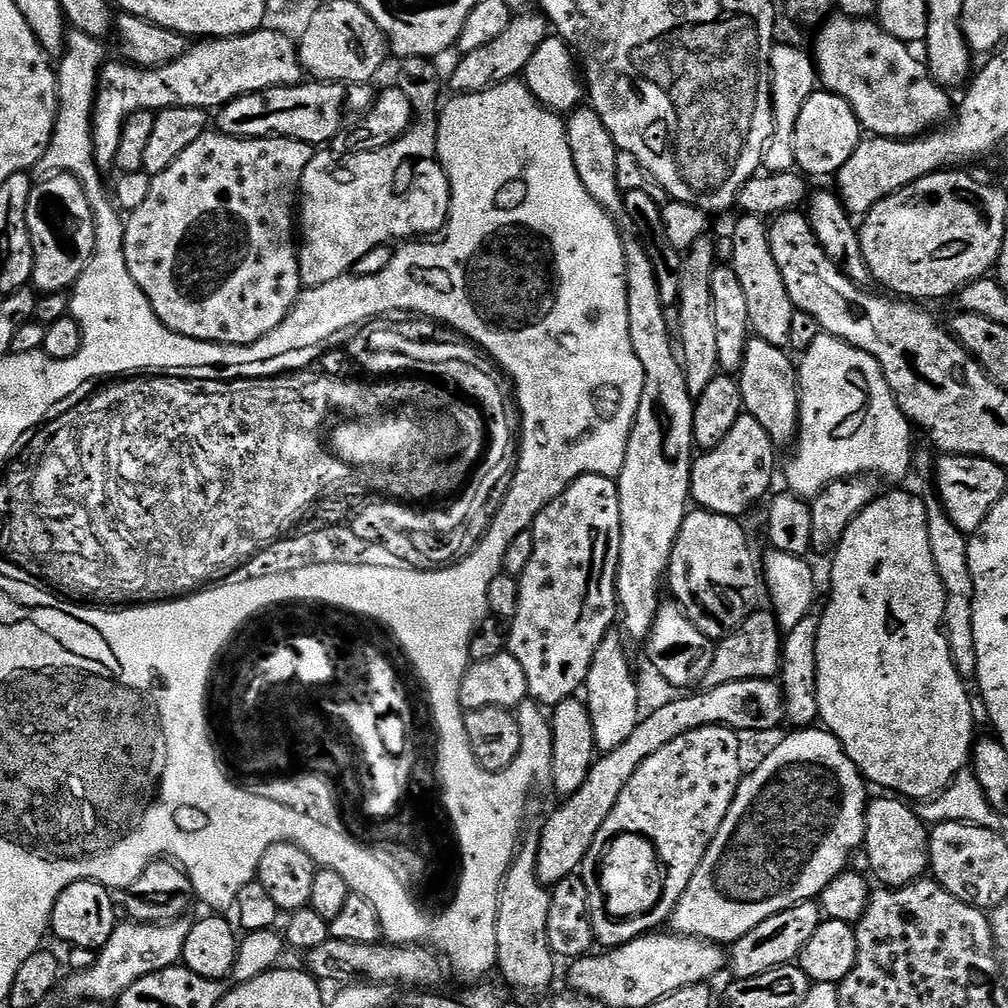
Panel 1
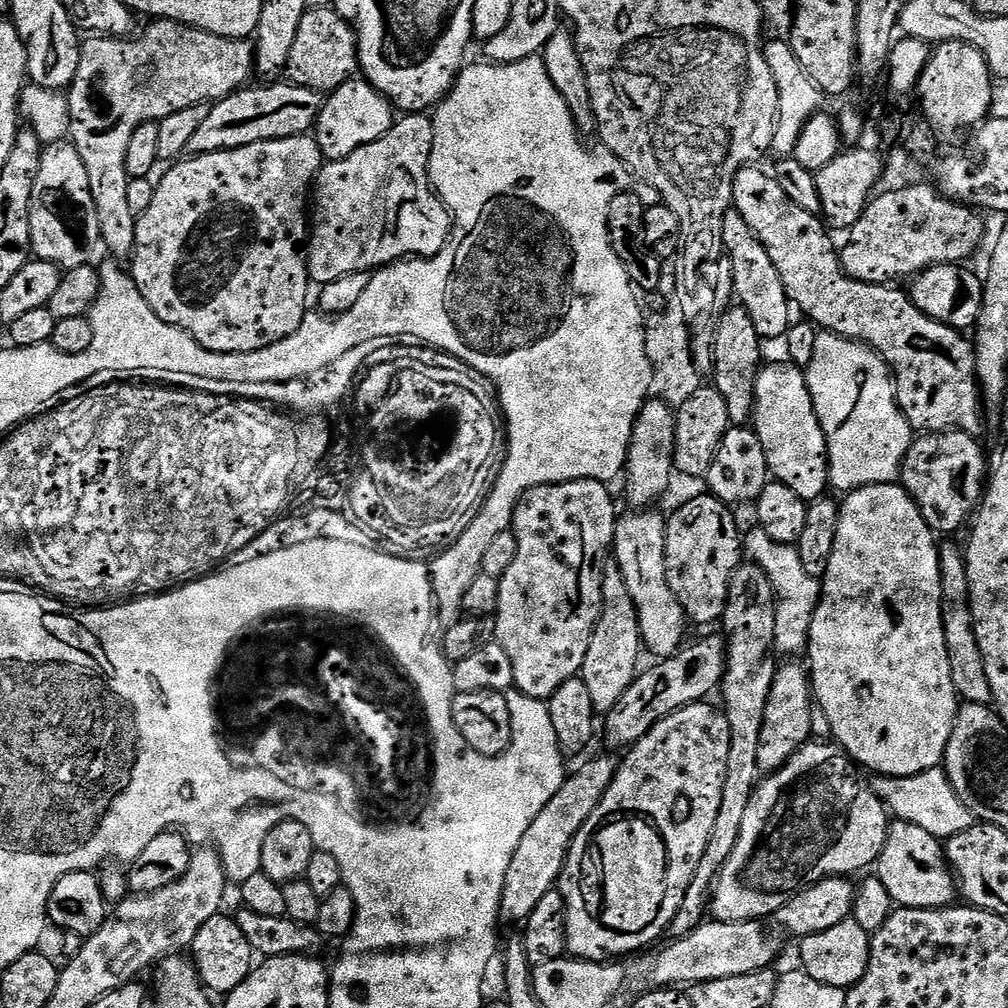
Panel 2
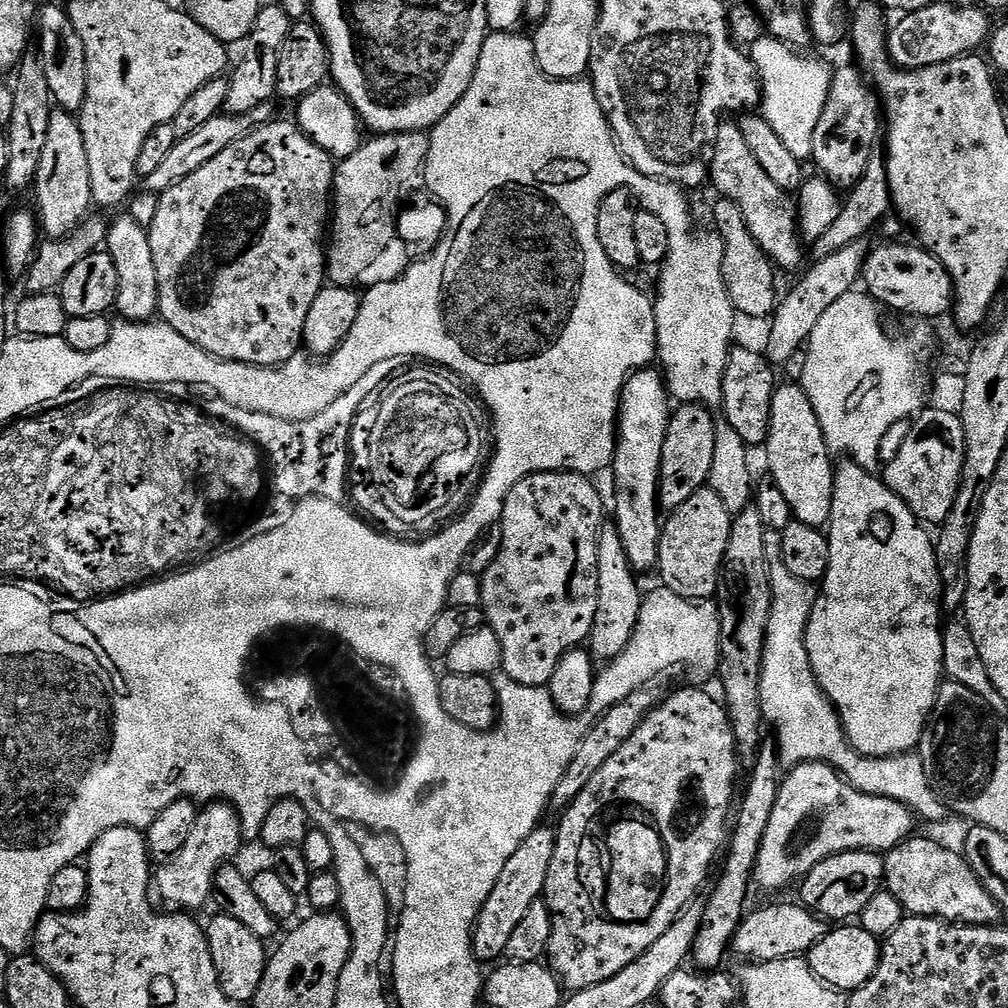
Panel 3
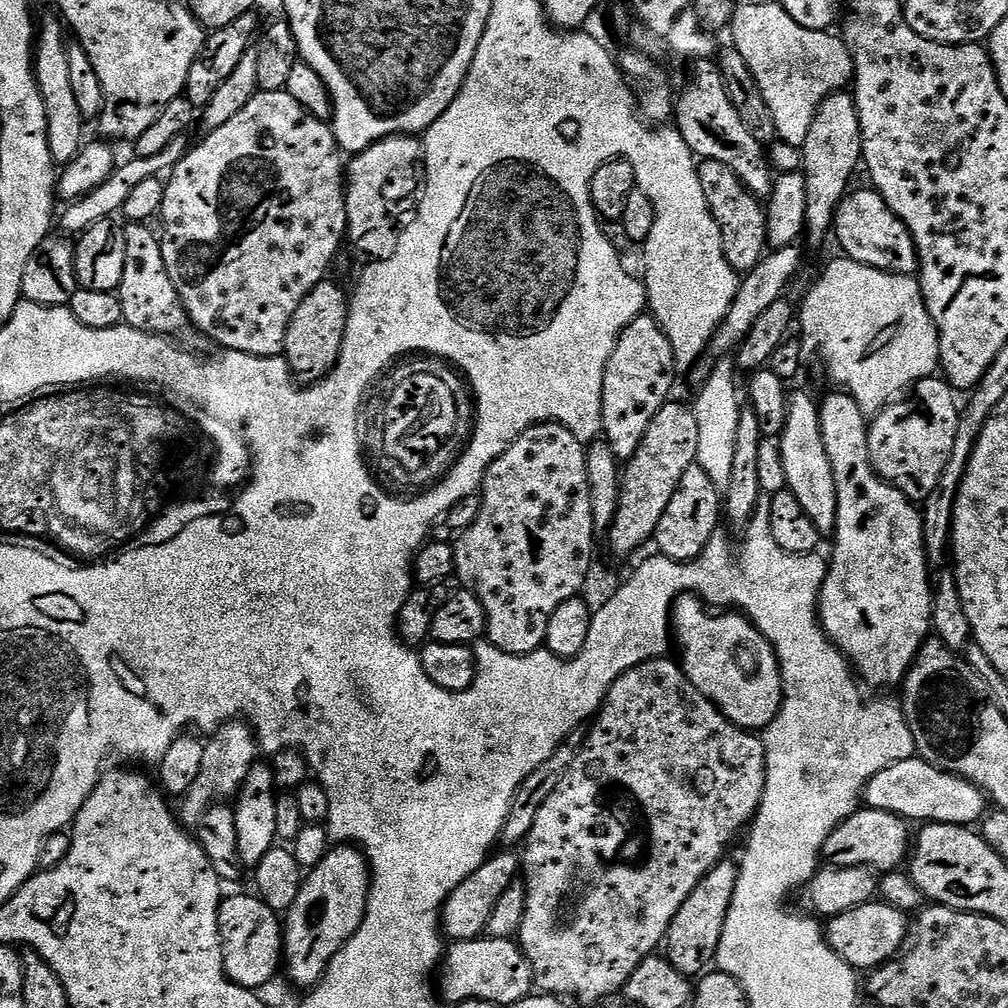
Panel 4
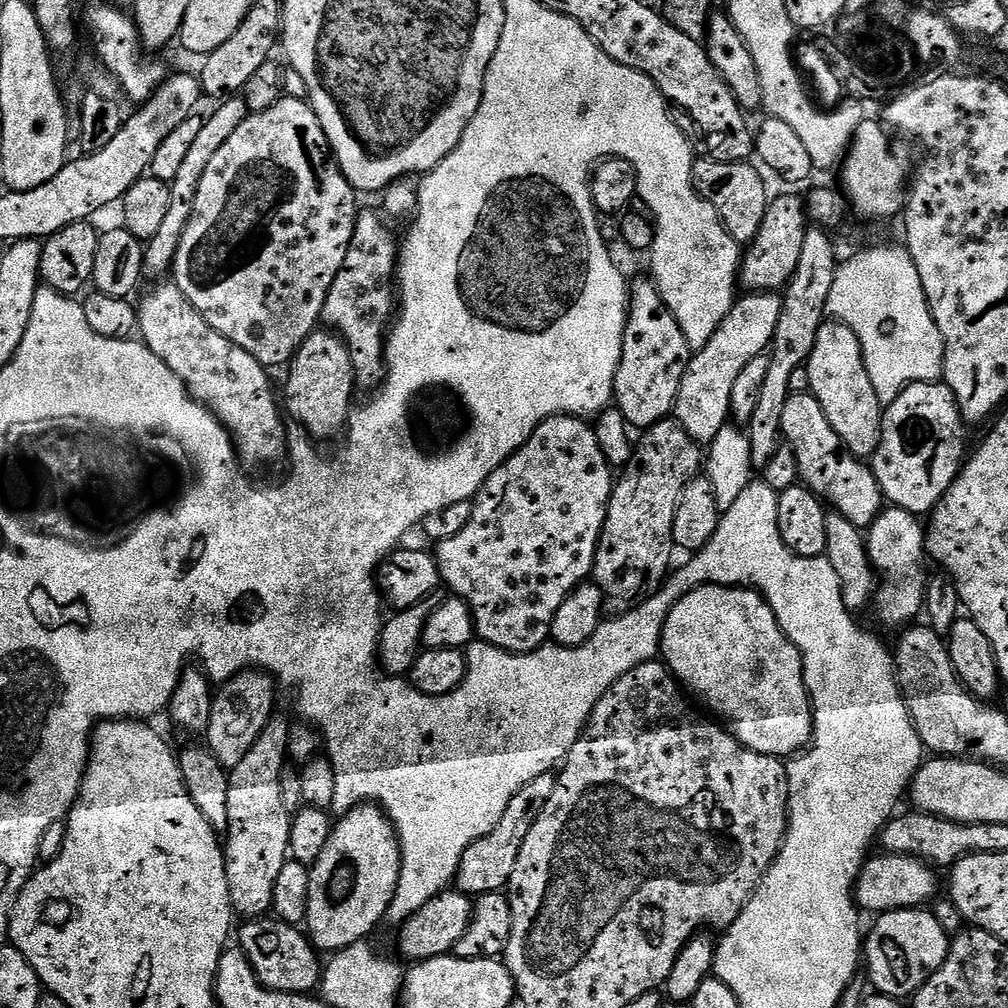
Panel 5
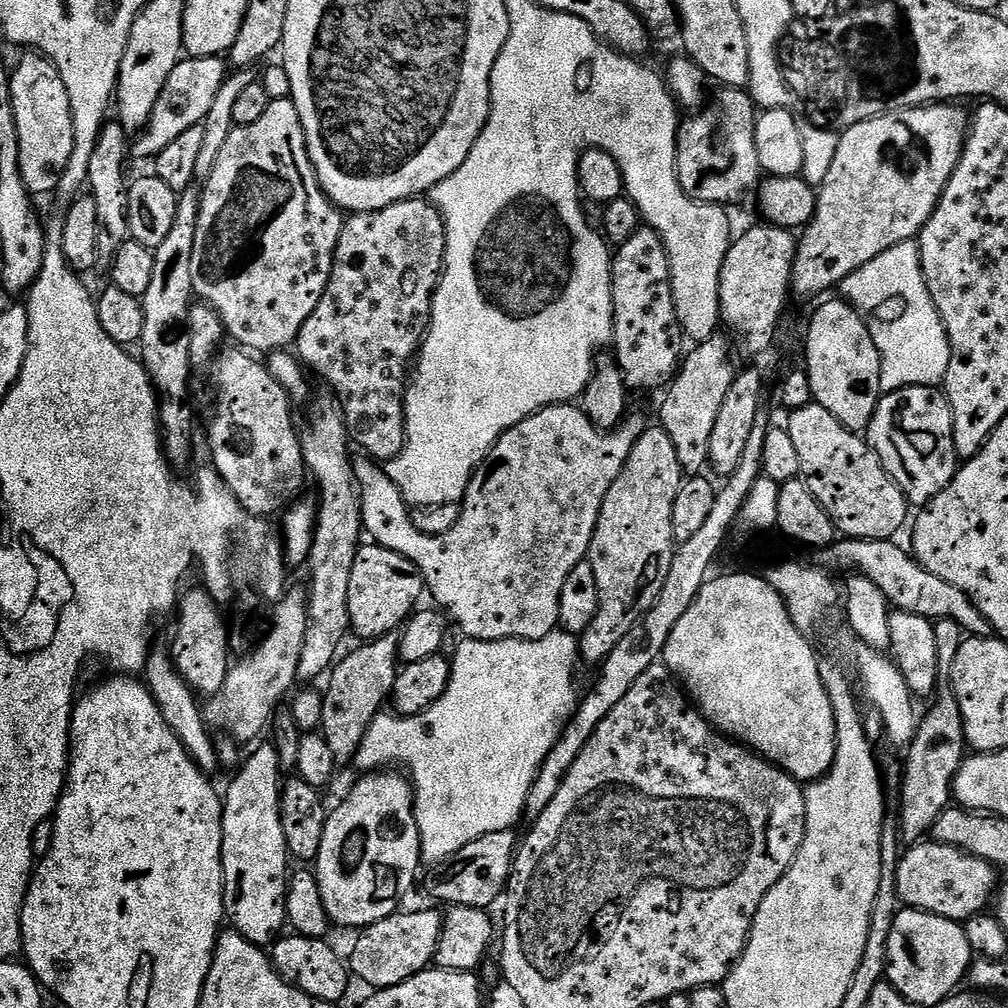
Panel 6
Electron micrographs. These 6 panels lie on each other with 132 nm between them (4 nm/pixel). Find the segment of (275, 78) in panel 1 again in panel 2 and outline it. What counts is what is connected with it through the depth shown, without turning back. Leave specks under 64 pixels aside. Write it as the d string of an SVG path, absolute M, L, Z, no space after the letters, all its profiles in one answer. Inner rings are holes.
M159 18L149 24L152 25L135 38L100 34L85 39L80 50L78 74L66 92L72 114L70 140L76 145L78 154L82 154L82 162L86 162L86 170L90 174L100 238L103 247L109 248L120 262L131 257L136 245L138 217L132 213L126 199L126 186L130 179L126 170L126 154L130 138L134 138L134 130L147 120L165 120L174 114L174 110L215 102L231 92L240 91L249 83L248 75L253 75L256 62L253 41L245 38L238 40L238 70L214 70L210 68L212 48L206 50L206 44L202 44L198 52L196 28Z

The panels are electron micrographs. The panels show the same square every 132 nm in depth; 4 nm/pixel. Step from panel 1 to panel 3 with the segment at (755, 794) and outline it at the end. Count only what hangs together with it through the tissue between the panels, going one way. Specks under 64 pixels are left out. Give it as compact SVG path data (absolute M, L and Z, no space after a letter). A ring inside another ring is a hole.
M800 764L789 776L787 773L783 777L754 873L764 888L795 885L803 881L818 862L839 852L887 854L913 835L914 816L905 804L859 792L832 765L816 764Z

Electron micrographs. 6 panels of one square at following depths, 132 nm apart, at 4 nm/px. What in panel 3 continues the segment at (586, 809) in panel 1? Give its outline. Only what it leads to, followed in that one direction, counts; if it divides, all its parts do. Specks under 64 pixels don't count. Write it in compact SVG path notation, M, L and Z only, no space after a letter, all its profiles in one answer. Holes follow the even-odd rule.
M540 824L525 838L522 846L518 846L510 862L506 862L494 890L490 890L490 898L486 898L484 909L481 910L480 919L476 921L474 929L475 951L485 961L499 961L504 956L506 942L510 942L510 934L514 934L518 922L522 922L526 910L530 910L534 901L543 897L546 874L550 870L550 860L554 858L555 849L556 828ZM504 896L508 896L508 900L504 900Z

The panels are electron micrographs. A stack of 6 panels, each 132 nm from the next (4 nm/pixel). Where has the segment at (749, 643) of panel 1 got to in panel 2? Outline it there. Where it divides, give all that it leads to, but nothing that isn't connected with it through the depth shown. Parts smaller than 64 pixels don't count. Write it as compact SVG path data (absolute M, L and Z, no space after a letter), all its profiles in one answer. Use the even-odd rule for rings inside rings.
M723 635L704 636L697 644L689 643L672 656L655 661L653 668L645 667L637 675L636 681L618 698L618 702L602 720L604 740L612 748L627 750L641 740L662 718L674 714L691 704L709 699L712 691L724 683L728 645ZM645 671L645 672L644 672Z

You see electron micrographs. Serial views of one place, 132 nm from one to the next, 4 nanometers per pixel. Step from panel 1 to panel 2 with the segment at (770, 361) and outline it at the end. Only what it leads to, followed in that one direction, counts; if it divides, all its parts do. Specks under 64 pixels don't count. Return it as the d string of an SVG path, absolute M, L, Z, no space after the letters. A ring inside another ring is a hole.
M789 362L765 363L756 379L754 427L766 450L772 480L782 482L805 502L821 499L829 491L828 447L810 398L805 369Z

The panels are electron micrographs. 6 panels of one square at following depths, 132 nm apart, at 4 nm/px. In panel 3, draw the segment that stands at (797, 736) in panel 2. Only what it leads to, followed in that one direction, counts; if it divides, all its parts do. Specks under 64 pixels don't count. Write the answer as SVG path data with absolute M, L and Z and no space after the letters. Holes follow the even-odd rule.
M765 739L761 743L755 757L754 763L756 765L752 768L752 777L748 780L748 789L744 792L744 802L740 806L740 814L735 815L734 824L736 820L736 829L731 829L730 843L727 845L728 858L724 862L724 870L720 874L720 878L716 882L716 886L712 894L708 898L708 902L703 905L703 920L700 923L698 930L698 938L692 947L691 959L696 960L695 967L700 970L716 970L721 967L720 964L724 960L724 955L727 954L728 948L730 952L730 945L735 941L736 931L740 928L740 922L746 915L746 907L744 903L748 900L748 887L754 884L754 873L756 871L756 863L758 862L758 854L762 850L762 838L766 834L766 826L770 826L770 814L774 814L774 802L780 793L780 785L782 783L782 761L778 751L778 744L775 739Z

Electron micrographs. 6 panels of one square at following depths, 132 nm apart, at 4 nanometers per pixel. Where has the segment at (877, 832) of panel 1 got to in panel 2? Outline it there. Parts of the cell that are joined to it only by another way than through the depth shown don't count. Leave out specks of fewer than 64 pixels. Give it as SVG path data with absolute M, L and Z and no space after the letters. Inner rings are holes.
M896 820L888 829L888 840L879 860L874 865L874 874L890 890L893 905L901 908L946 908L953 903L952 892L943 888L943 884L953 883L954 876L946 863L945 853L942 851L941 841L935 840L922 826L907 824L905 820Z

